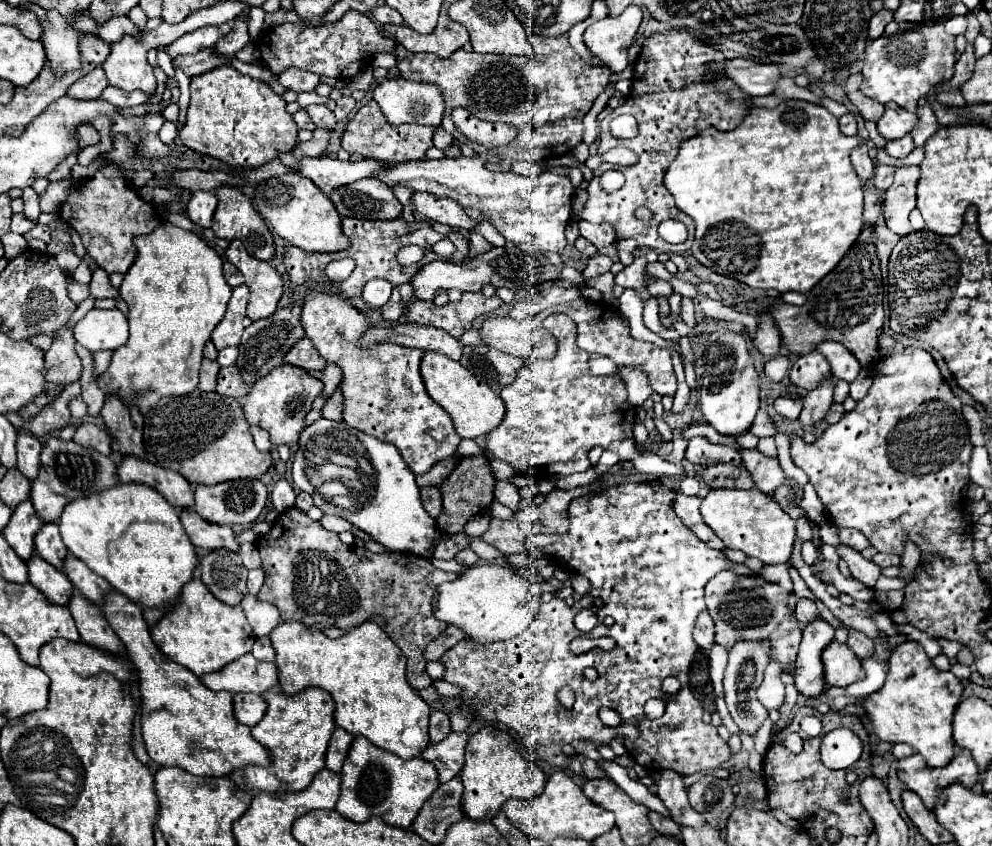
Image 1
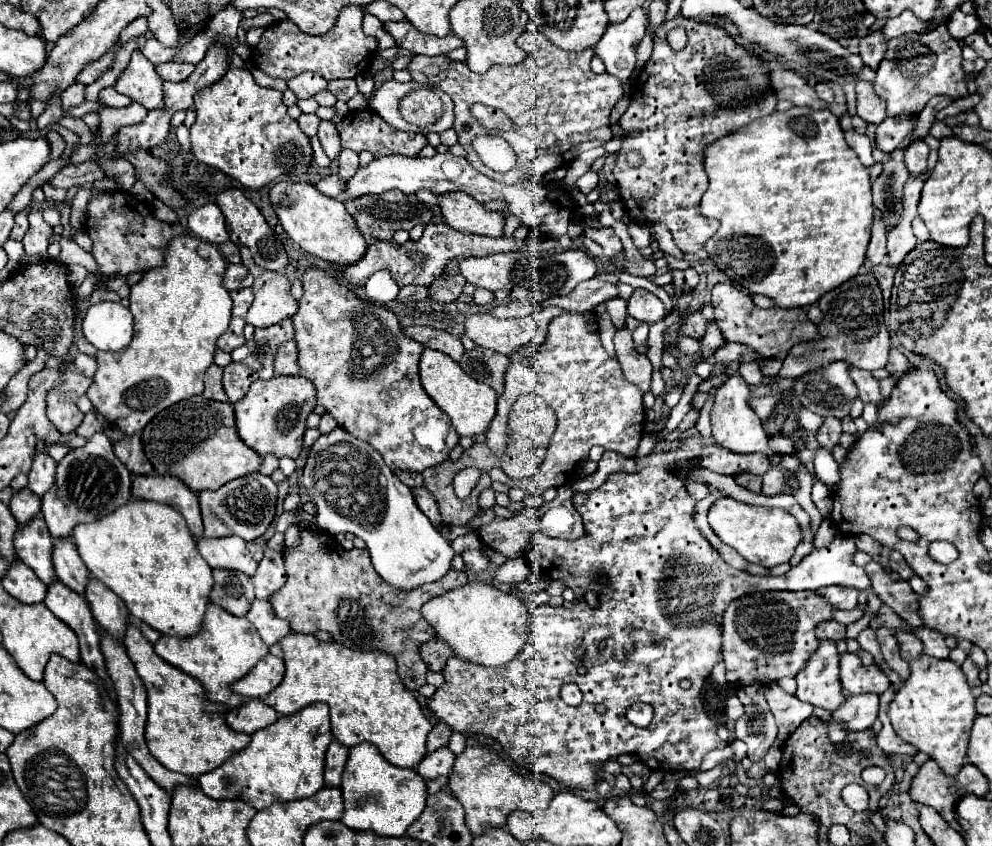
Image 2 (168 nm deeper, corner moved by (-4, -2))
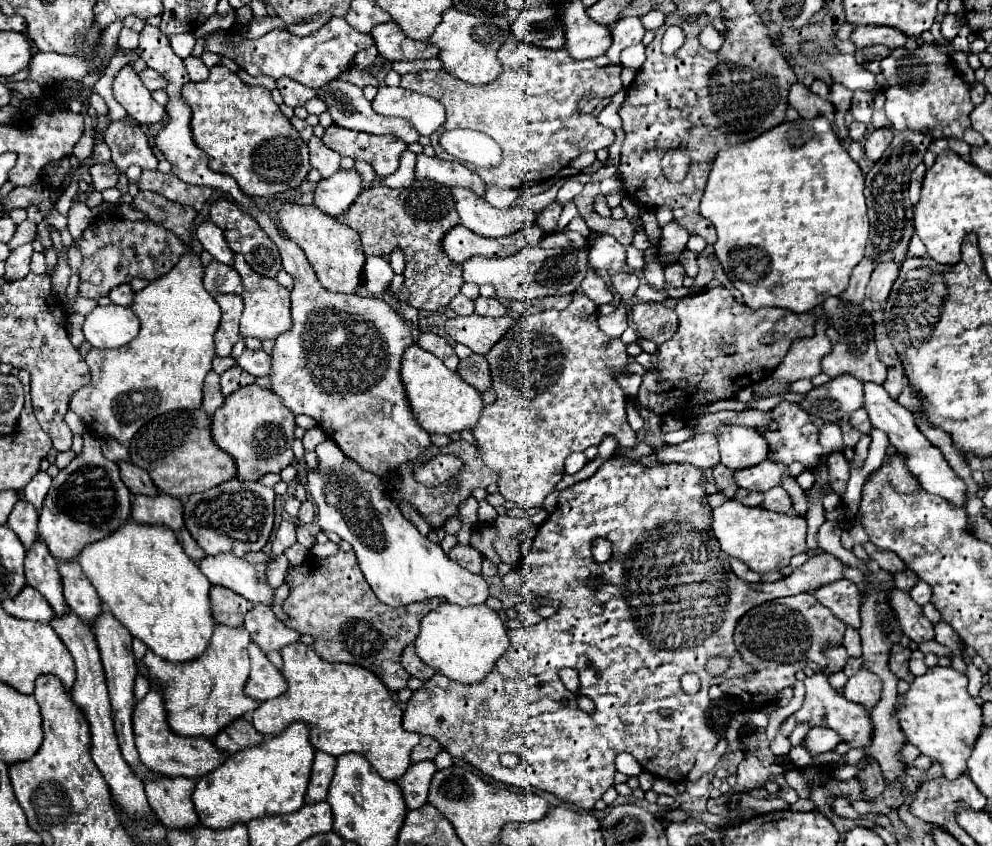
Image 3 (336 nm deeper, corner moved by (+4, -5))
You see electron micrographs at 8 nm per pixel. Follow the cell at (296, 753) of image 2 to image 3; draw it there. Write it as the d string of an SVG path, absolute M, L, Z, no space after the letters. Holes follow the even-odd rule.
M292 722L284 732L270 740L248 746L232 754L220 768L204 774L196 782L192 802L198 820L210 828L228 828L236 822L250 822L266 814L290 814L304 806L310 772L314 760L314 746L310 744L310 726Z

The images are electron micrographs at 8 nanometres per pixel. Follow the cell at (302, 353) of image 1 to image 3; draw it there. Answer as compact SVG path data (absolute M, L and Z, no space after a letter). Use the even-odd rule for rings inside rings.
M244 350L242 356L236 360L240 368L250 372L252 376L270 376L272 370L272 356L264 350Z

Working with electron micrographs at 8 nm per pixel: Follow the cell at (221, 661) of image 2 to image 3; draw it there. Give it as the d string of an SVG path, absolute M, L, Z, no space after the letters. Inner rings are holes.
M216 624L212 640L206 646L204 654L194 660L168 662L152 650L146 652L144 664L150 670L150 678L164 690L168 724L176 734L214 738L214 734L218 734L218 730L222 730L226 724L234 722L246 712L252 712L258 706L256 700L244 694L244 684L250 672L248 644L250 634L244 626L230 628L224 624Z

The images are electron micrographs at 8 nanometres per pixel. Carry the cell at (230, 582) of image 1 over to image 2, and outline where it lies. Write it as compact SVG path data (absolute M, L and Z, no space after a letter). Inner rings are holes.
M218 569L214 571L214 589L210 599L224 607L224 611L244 617L250 611L250 603L254 601L252 579L238 571Z

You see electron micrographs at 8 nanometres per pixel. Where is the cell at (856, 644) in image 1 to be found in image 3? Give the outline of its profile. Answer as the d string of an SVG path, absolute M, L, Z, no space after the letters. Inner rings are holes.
M896 644L894 648L892 648L892 652L890 652L890 670L898 676L898 678L902 678L902 680L906 680L906 682L912 682L914 680L914 676L910 674L910 670L908 670L908 658L910 658L910 650L908 648L904 648L904 646L900 646L900 644Z

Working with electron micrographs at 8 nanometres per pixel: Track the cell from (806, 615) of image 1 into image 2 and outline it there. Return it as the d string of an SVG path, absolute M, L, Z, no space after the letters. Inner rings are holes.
M826 621L816 627L816 637L818 639L832 639L836 643L840 639L846 639L846 627L836 621Z

